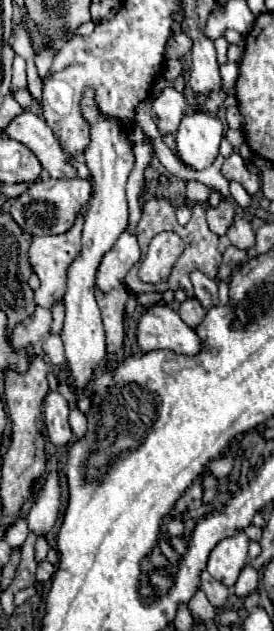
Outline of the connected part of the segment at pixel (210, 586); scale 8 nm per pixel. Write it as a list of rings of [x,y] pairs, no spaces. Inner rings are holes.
[[[207,570],[201,574],[201,590],[207,594],[207,600],[209,600],[215,608],[225,608],[225,606],[227,606],[227,596],[229,596],[227,586],[223,586],[223,584],[217,582],[215,578],[211,578]]]

